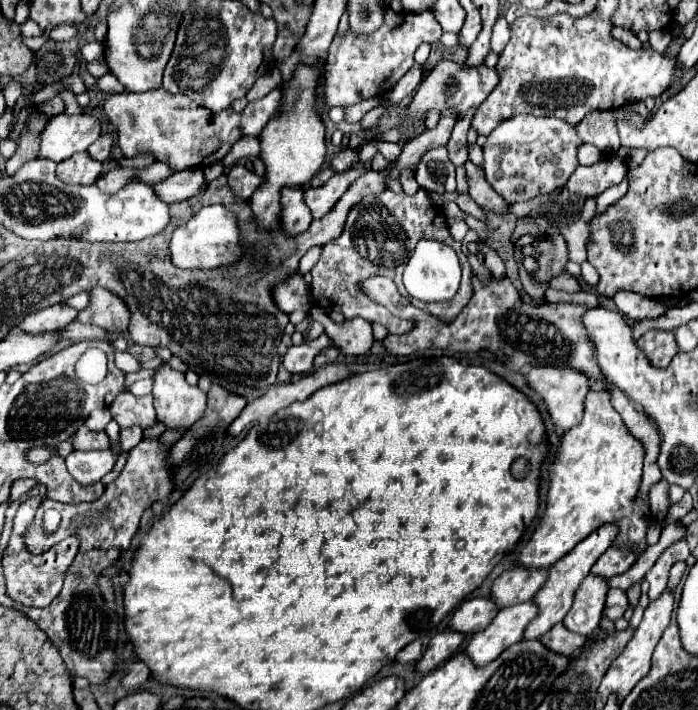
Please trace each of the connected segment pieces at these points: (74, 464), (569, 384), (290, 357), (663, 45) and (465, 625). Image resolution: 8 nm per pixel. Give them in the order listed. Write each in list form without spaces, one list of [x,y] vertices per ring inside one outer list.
[[[74,451],[66,457],[68,473],[82,485],[98,483],[116,463],[116,455],[106,451]]]
[[[536,367],[528,371],[528,383],[544,397],[552,421],[570,429],[584,413],[584,397],[590,391],[590,377],[578,369]]]
[[[324,333],[310,343],[302,343],[298,347],[292,345],[286,351],[286,355],[282,357],[282,365],[290,373],[308,373],[312,369],[312,361],[318,355],[318,351],[328,345],[332,345],[332,341],[328,341],[328,337]]]
[[[660,29],[660,31],[650,33],[650,45],[652,45],[652,49],[658,51],[658,53],[666,53],[670,41],[672,41],[672,35],[670,35],[670,31],[666,31],[666,29]]]
[[[474,597],[474,599],[468,599],[464,601],[452,621],[450,621],[450,627],[454,631],[462,631],[466,635],[470,633],[478,633],[482,629],[486,629],[486,625],[492,623],[492,619],[498,615],[500,607],[494,603],[492,597]]]

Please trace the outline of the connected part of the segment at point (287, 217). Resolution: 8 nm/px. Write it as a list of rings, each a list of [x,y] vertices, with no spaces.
[[[282,189],[282,213],[280,213],[282,229],[290,235],[298,235],[304,229],[308,229],[310,221],[312,213],[304,205],[302,189]]]

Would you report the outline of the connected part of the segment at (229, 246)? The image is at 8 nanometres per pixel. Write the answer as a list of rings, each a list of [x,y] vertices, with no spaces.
[[[222,205],[202,207],[188,223],[180,225],[170,241],[172,263],[180,269],[214,269],[220,265],[228,265],[230,261],[238,261],[242,257],[242,249],[238,247],[240,235],[236,231],[234,213],[226,211]]]

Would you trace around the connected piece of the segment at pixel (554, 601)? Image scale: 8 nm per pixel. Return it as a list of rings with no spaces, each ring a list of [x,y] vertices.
[[[610,523],[602,525],[600,529],[596,529],[596,533],[590,533],[584,541],[580,541],[580,543],[576,545],[576,549],[572,549],[572,553],[564,555],[556,565],[552,565],[550,577],[548,577],[546,585],[544,585],[544,587],[536,593],[536,597],[534,597],[534,601],[536,601],[536,605],[538,605],[540,611],[538,611],[536,619],[528,625],[528,629],[526,629],[526,633],[524,633],[524,639],[538,639],[538,637],[542,637],[548,629],[552,629],[552,625],[560,623],[560,621],[566,617],[566,613],[568,613],[570,607],[572,607],[574,593],[578,591],[580,583],[582,583],[584,577],[590,573],[590,569],[592,569],[592,565],[598,561],[598,557],[616,541],[618,531],[620,531],[620,529],[618,529],[616,525],[610,525]]]

